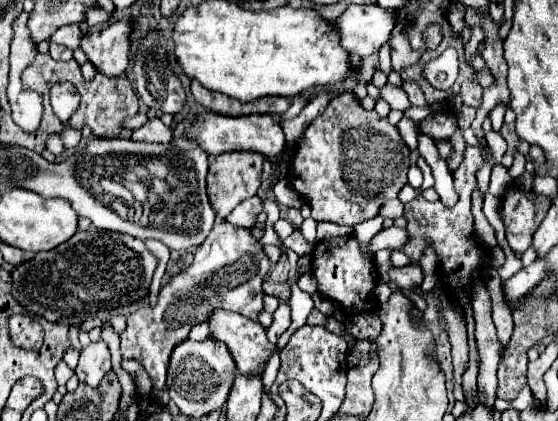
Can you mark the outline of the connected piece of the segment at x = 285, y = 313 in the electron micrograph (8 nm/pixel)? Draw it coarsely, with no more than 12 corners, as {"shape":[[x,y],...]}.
{"shape":[[283,303],[273,313],[273,325],[267,331],[271,343],[289,329],[291,309]]}

